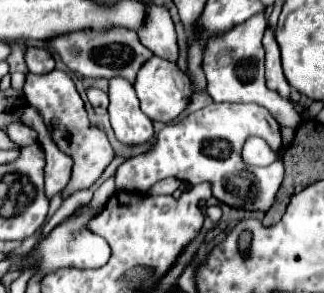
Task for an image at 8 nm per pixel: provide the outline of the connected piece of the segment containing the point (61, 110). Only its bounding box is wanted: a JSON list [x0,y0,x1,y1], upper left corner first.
[23,70,115,198]

